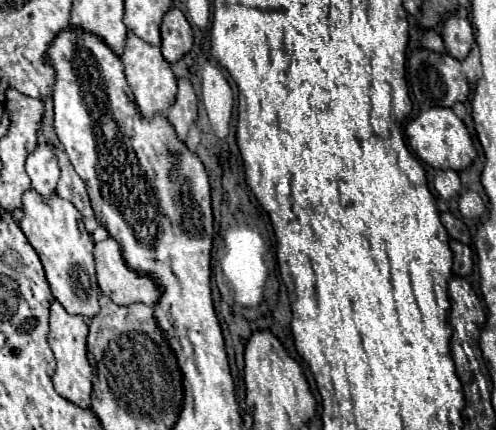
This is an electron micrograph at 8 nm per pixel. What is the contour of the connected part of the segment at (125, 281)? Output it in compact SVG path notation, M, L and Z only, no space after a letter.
M106 238L102 242L96 242L94 260L96 260L96 274L98 274L100 290L106 296L110 296L116 304L124 304L124 306L134 304L134 302L142 302L142 304L148 304L148 306L158 304L160 294L162 294L158 282L148 274L140 274L140 272L128 268L126 260L122 258L122 248L114 238Z

